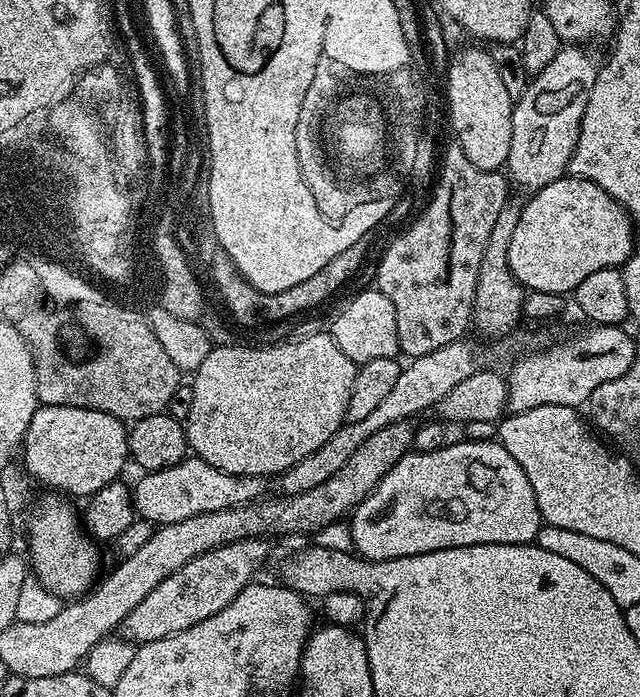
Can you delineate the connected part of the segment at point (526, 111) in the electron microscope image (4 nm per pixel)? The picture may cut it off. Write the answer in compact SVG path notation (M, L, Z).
M564 46L558 54L554 54L554 62L550 62L550 66L546 66L540 72L535 73L529 79L526 86L526 92L522 94L522 98L516 100L512 106L512 133L510 134L510 154L508 155L508 163L506 165L506 175L513 185L516 184L524 191L524 194L536 192L539 188L550 186L550 182L560 180L568 172L568 163L574 154L574 146L578 146L578 134L580 133L580 123L582 122L582 114L586 114L586 102L590 102L590 90L594 90L594 82L596 81L596 73L598 71L598 60L588 53L589 49L584 46Z

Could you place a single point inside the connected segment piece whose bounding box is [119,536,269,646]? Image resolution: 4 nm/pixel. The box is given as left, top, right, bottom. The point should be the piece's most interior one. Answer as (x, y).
(209, 583)

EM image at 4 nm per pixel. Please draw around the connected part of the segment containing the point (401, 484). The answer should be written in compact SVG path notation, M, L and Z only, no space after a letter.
M496 438L452 443L429 452L409 450L350 513L352 548L363 559L389 560L462 546L530 544L535 541L542 526L538 498L534 498L534 486L530 486L526 470L518 466L510 450L503 448Z

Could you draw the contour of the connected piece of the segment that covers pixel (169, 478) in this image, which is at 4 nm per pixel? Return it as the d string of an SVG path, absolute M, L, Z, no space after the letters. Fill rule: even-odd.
M195 454L174 466L168 466L166 470L144 472L141 477L132 488L132 504L136 507L137 517L141 521L149 520L152 526L182 522L182 518L194 518L214 510L237 508L259 501L265 495L265 477L226 474Z

